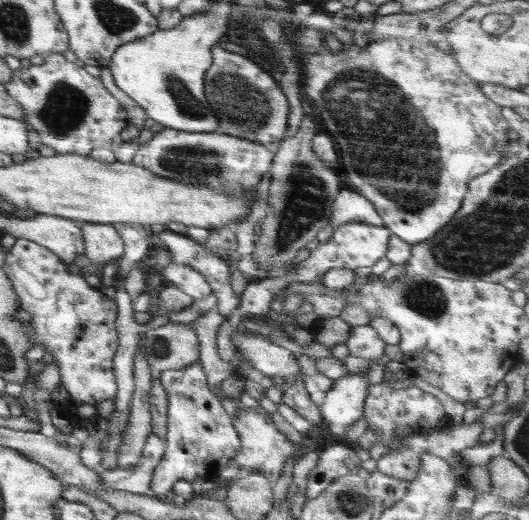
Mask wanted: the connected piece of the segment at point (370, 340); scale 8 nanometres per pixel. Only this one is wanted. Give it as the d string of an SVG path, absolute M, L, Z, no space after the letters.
M369 324L352 327L345 345L351 355L363 359L378 359L387 348L387 344Z

